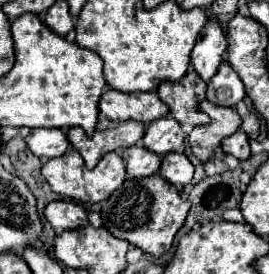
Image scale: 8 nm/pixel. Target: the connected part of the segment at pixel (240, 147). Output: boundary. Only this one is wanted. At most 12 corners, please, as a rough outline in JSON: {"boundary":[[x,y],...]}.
{"boundary":[[243,131],[223,139],[223,153],[239,161],[251,155],[249,137]]}

